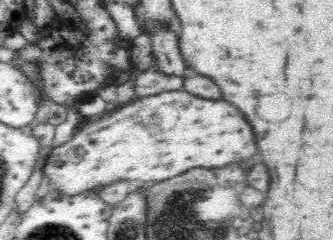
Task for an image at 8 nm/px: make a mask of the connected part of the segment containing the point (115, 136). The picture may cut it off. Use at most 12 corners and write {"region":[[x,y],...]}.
{"region":[[137,97],[49,153],[69,196],[258,153],[228,101]]}

